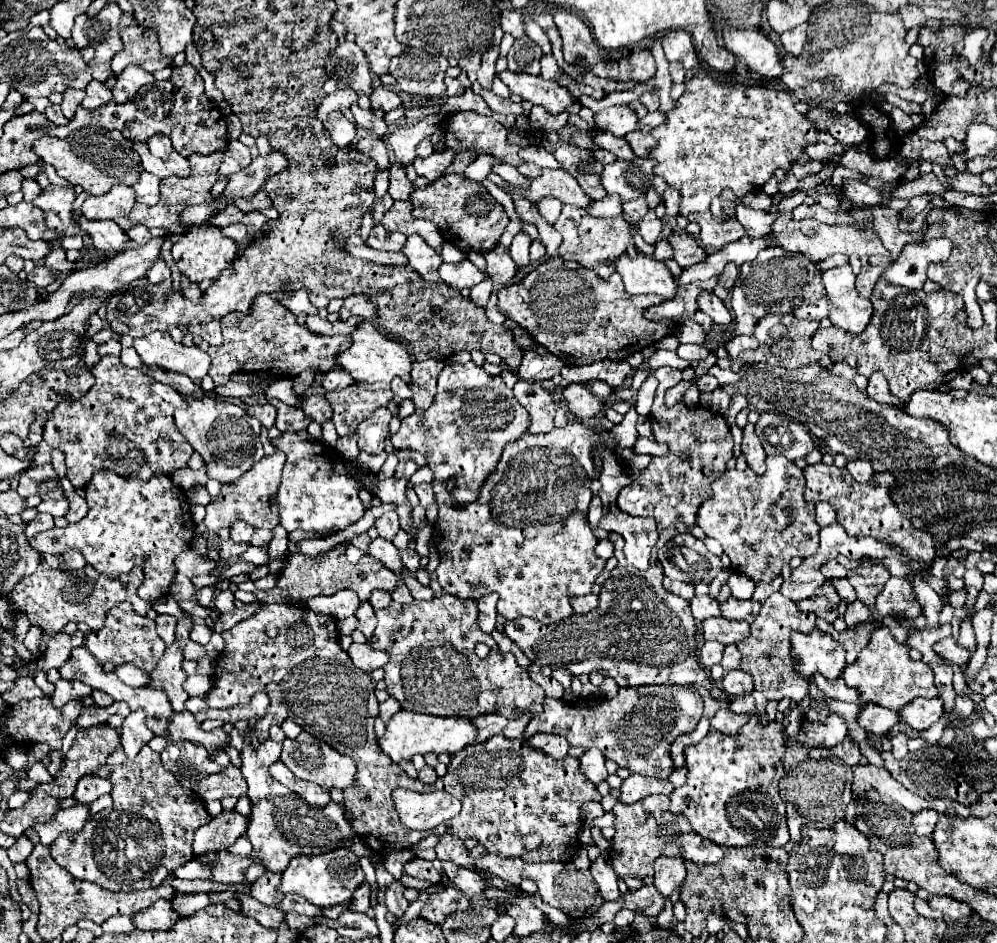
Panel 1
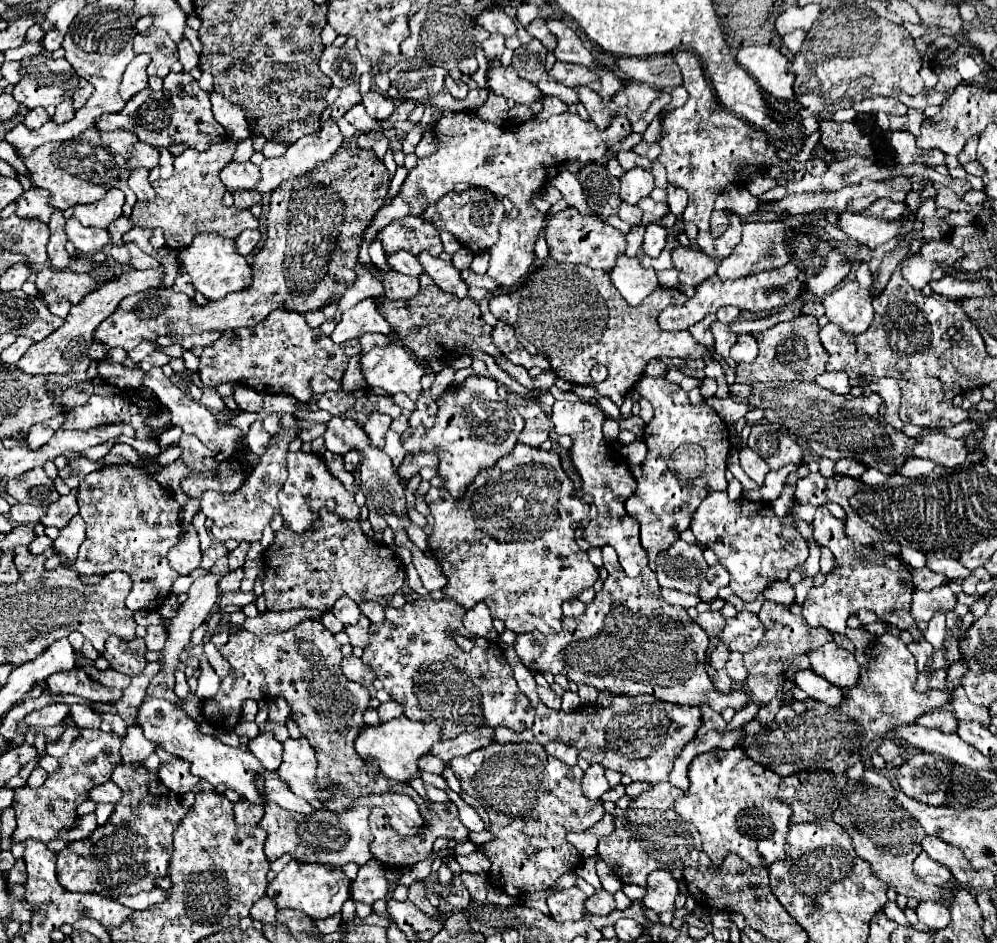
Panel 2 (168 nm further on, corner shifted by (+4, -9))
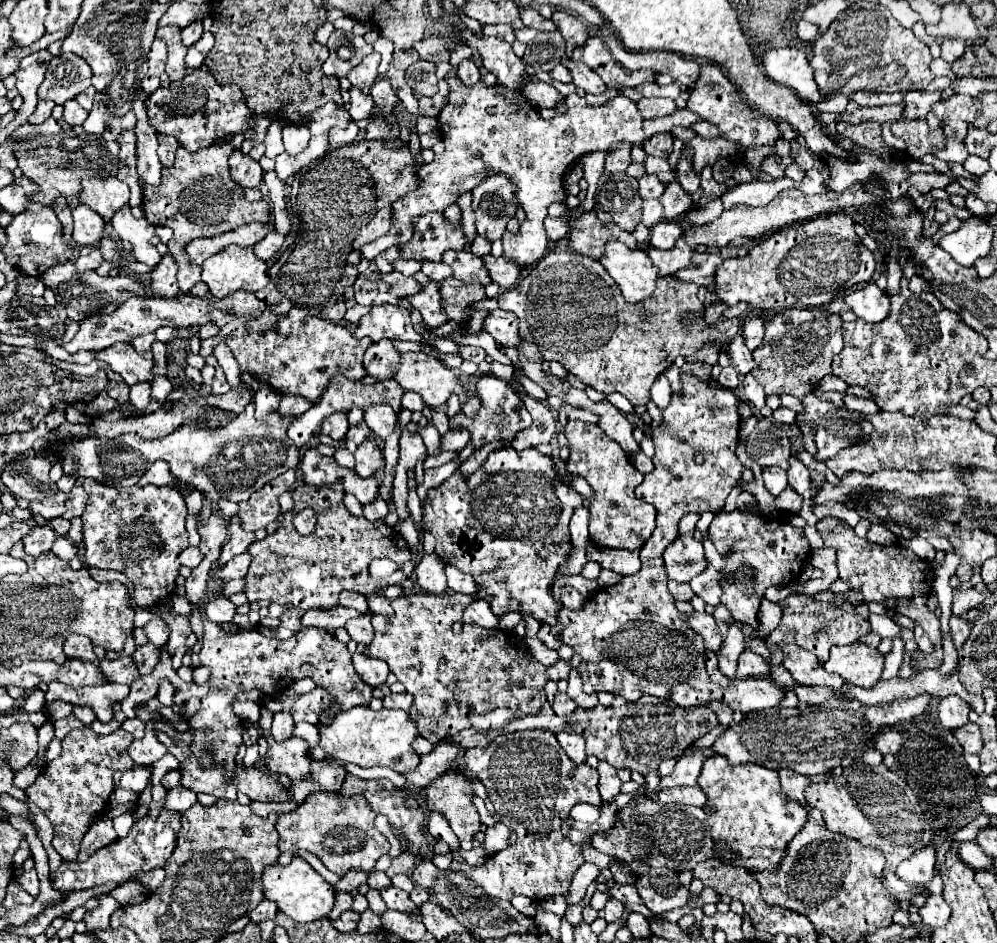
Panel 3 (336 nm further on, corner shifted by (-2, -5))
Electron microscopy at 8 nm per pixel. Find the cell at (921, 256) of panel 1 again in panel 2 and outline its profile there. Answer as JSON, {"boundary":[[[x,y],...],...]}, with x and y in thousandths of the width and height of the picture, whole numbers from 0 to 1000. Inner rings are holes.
{"boundary":[[[951,255],[931,257],[919,269],[907,274],[905,293],[917,308],[925,308],[933,297],[947,293],[945,282],[955,282],[965,271],[965,265],[957,263]]]}

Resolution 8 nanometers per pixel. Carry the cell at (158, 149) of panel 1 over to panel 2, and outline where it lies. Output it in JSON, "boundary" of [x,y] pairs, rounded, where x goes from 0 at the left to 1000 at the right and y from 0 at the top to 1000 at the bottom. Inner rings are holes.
{"boundary":[[[136,151],[132,157],[132,168],[128,170],[130,180],[138,178],[138,176],[156,176],[158,174],[158,157],[146,151]]]}

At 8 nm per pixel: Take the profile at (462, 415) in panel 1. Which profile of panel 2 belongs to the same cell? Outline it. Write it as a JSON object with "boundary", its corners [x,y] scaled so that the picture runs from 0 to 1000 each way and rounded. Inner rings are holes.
{"boundary":[[[469,399],[463,407],[447,411],[445,418],[437,424],[439,428],[439,441],[433,454],[409,454],[403,460],[403,473],[409,481],[421,481],[421,479],[435,479],[439,477],[439,507],[445,511],[445,517],[455,526],[461,528],[465,520],[475,511],[477,503],[481,498],[487,498],[489,494],[497,492],[506,481],[512,481],[514,475],[520,469],[520,460],[526,454],[526,443],[520,439],[518,433],[512,433],[508,424],[504,424],[497,416],[499,405],[489,399]]]}

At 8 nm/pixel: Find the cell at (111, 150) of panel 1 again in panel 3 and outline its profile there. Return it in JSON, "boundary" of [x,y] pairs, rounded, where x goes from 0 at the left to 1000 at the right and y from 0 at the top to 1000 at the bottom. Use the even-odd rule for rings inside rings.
{"boundary":[[[48,125],[46,129],[32,134],[22,131],[16,136],[10,144],[10,151],[18,151],[18,159],[14,159],[14,165],[18,170],[18,178],[22,185],[32,191],[40,201],[30,210],[32,214],[40,214],[50,218],[58,208],[64,208],[70,212],[80,204],[80,191],[98,187],[108,189],[116,187],[118,182],[118,153],[106,151],[96,142],[78,142],[74,136],[68,140],[64,138],[54,125]]]}

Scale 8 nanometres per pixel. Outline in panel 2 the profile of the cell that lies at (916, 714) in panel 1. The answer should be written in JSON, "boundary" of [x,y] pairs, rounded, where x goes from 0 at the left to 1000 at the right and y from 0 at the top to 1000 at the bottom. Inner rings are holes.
{"boundary":[[[943,751],[943,753],[927,755],[927,757],[919,764],[919,768],[927,770],[927,772],[941,772],[941,774],[947,774],[947,776],[951,776],[951,778],[953,778],[953,776],[957,776],[957,774],[959,774],[961,764],[959,764],[957,755]]]}

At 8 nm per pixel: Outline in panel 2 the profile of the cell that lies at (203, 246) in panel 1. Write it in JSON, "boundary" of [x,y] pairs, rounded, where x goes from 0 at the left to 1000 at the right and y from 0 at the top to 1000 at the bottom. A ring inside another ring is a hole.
{"boundary":[[[201,248],[193,255],[193,259],[179,267],[183,276],[183,284],[191,291],[197,310],[205,312],[209,318],[225,316],[231,310],[245,308],[253,299],[253,288],[245,271],[235,265],[235,255],[221,252],[221,248]]]}

